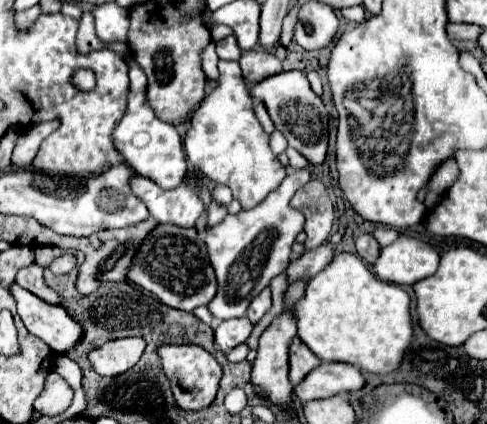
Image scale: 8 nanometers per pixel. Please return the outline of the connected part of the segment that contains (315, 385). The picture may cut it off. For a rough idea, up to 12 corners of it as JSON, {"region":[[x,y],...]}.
{"region":[[321,363],[295,387],[299,401],[357,391],[357,367]]}

